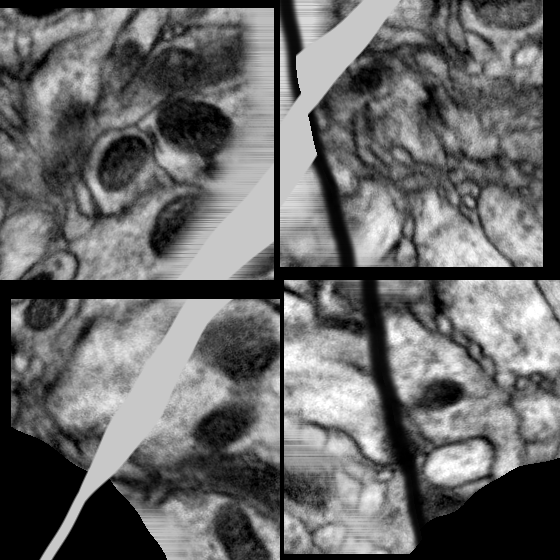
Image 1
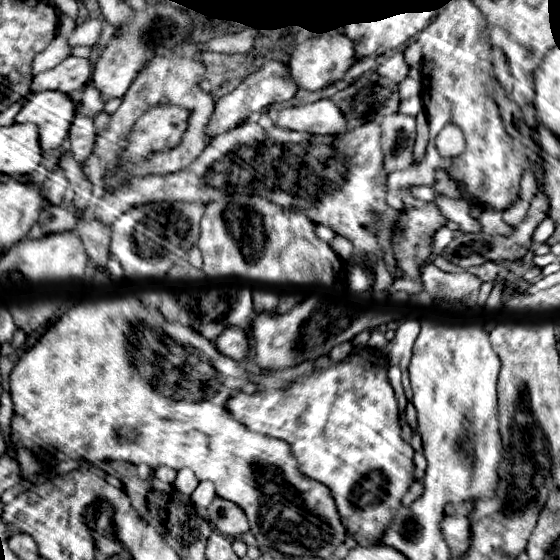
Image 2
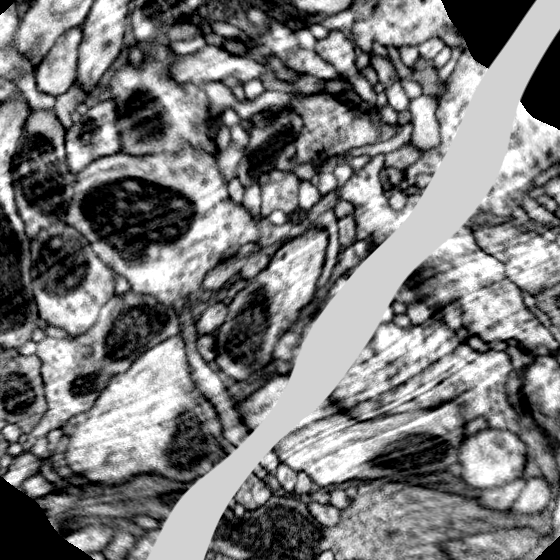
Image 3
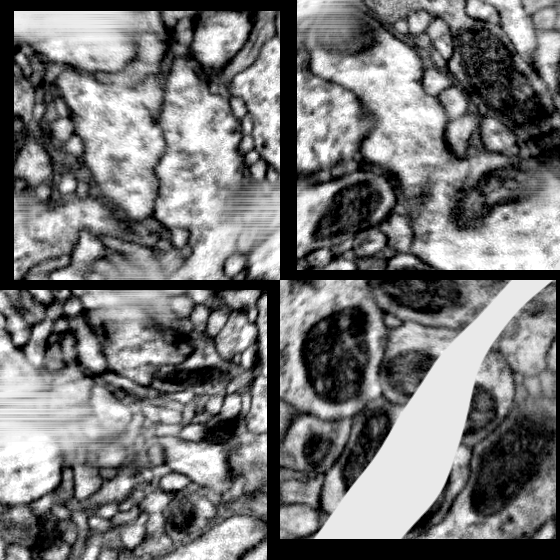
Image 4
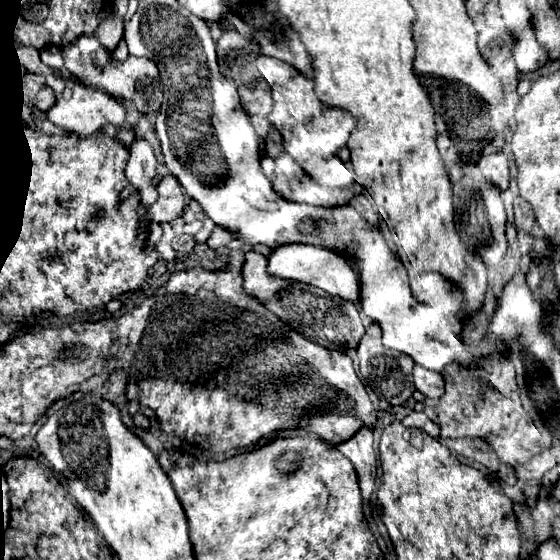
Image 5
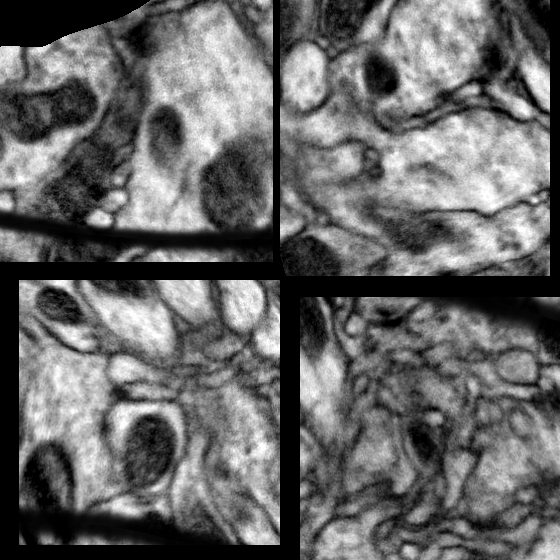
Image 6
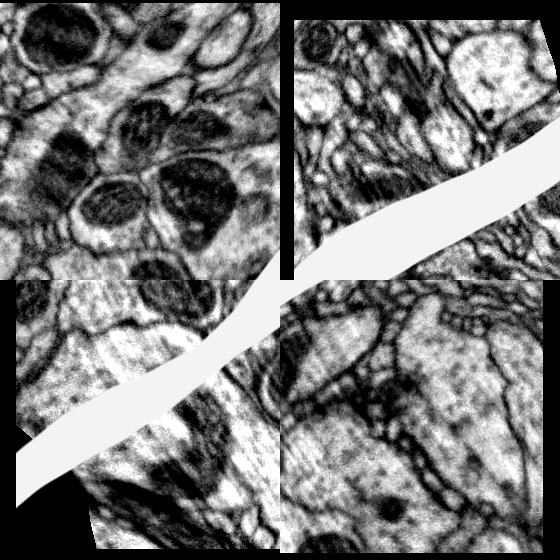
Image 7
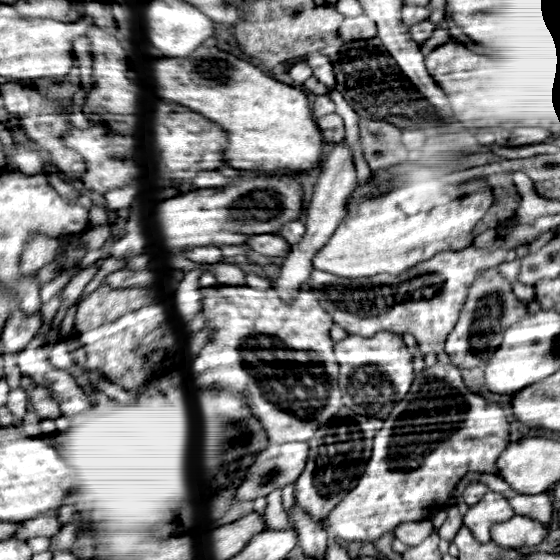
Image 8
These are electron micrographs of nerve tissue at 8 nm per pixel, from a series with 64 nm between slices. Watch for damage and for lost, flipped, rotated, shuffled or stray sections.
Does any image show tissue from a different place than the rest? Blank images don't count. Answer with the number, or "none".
5

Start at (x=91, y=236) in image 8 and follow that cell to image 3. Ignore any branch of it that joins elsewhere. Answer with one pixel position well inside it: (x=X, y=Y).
(x=395, y=176)

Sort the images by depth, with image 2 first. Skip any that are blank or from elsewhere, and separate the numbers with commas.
2, 6, 1, 7, 4, 3, 8

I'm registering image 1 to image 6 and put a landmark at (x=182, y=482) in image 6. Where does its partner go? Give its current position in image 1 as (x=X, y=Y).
(x=128, y=115)

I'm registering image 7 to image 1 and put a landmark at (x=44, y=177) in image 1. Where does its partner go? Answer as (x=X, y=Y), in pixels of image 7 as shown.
(x=26, y=194)

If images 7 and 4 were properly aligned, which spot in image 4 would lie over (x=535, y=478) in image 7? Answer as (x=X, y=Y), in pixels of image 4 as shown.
(x=154, y=91)

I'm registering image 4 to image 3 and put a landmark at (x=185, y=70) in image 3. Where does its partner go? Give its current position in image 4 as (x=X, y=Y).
(x=202, y=463)

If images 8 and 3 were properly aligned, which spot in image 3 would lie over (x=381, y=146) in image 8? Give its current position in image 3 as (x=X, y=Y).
(x=251, y=487)

